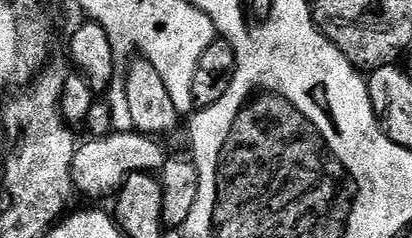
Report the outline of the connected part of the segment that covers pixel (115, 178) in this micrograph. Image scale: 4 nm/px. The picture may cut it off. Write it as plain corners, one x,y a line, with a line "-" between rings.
112,132
110,136
87,138
76,147
71,167
71,181
78,195
99,200
102,196
114,197
132,172
162,168
165,151
158,139
144,136
142,132

